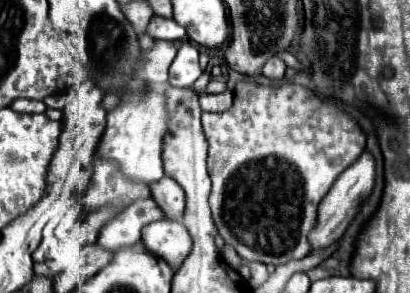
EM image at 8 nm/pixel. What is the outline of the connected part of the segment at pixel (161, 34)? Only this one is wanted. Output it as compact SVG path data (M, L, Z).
M152 16L150 26L148 26L148 36L152 36L154 40L182 40L186 36L186 30L174 22L174 20L166 20L160 16Z

